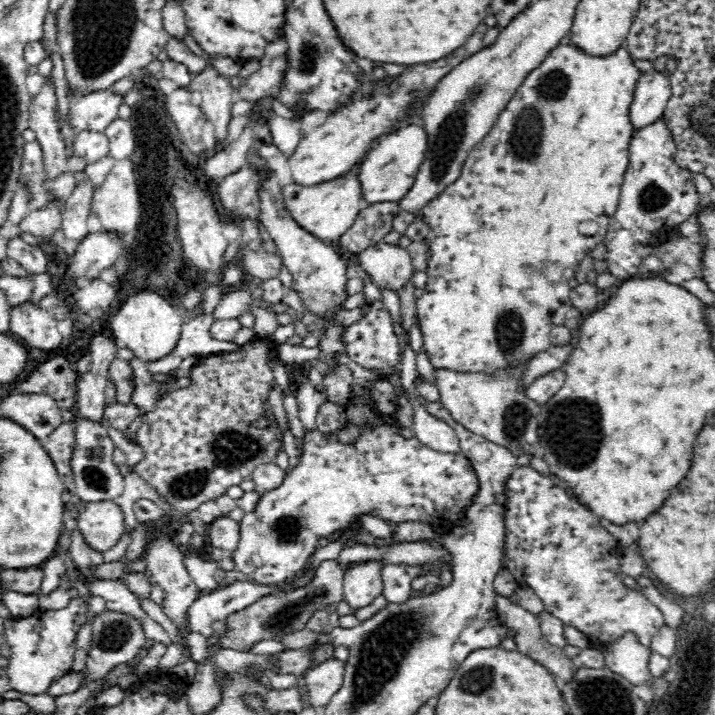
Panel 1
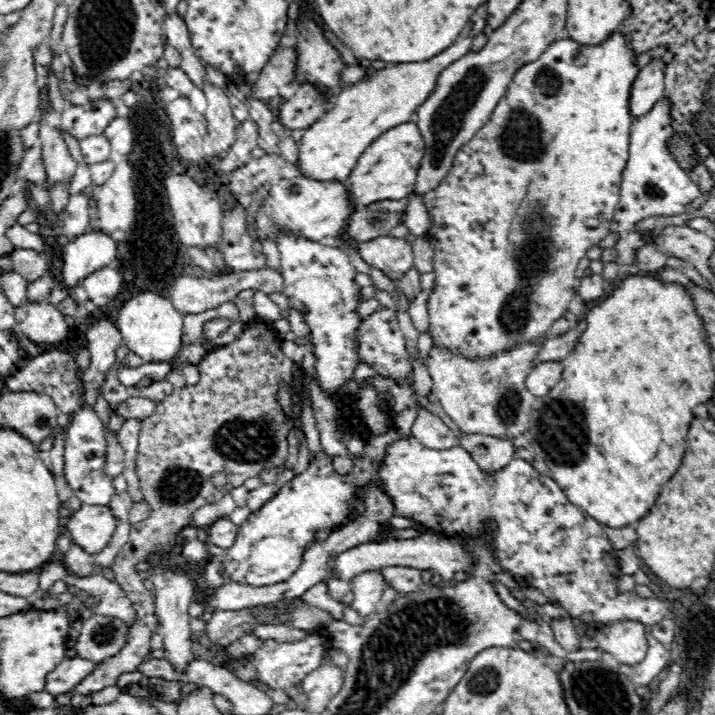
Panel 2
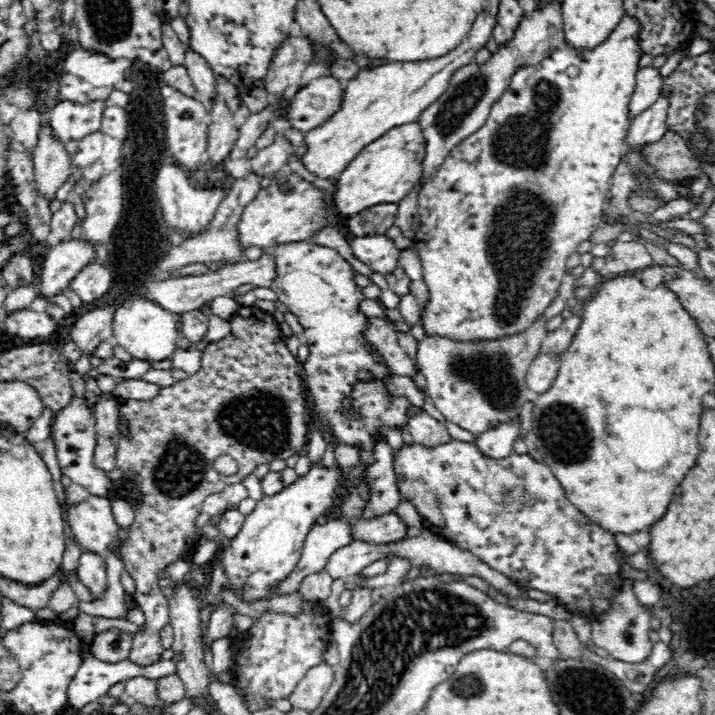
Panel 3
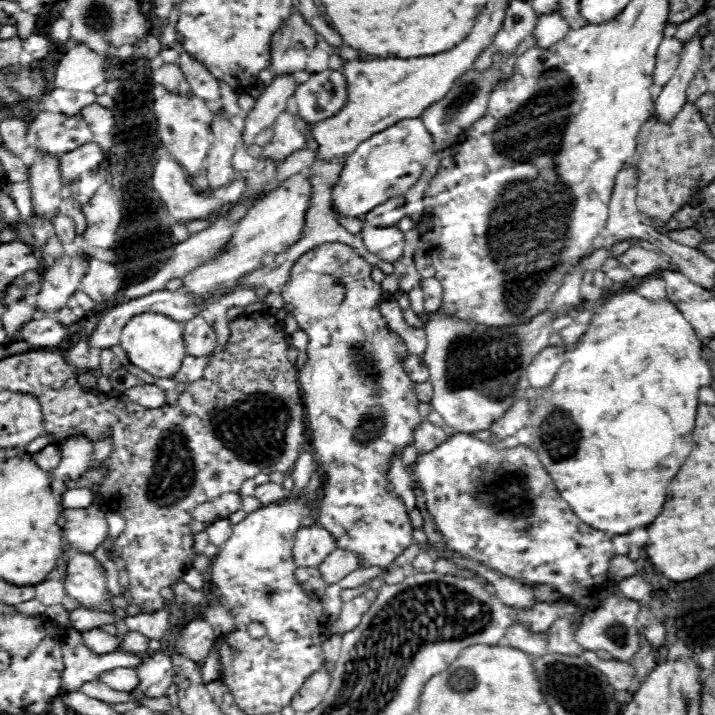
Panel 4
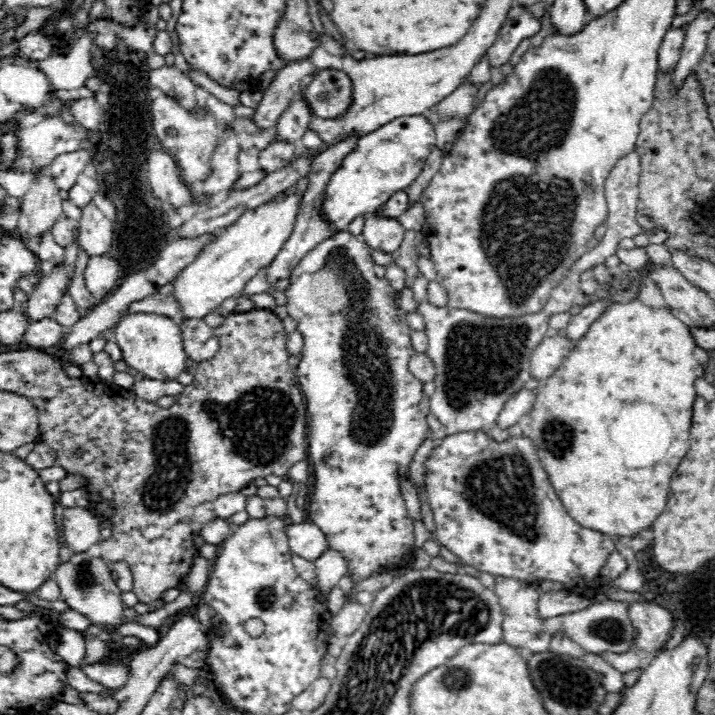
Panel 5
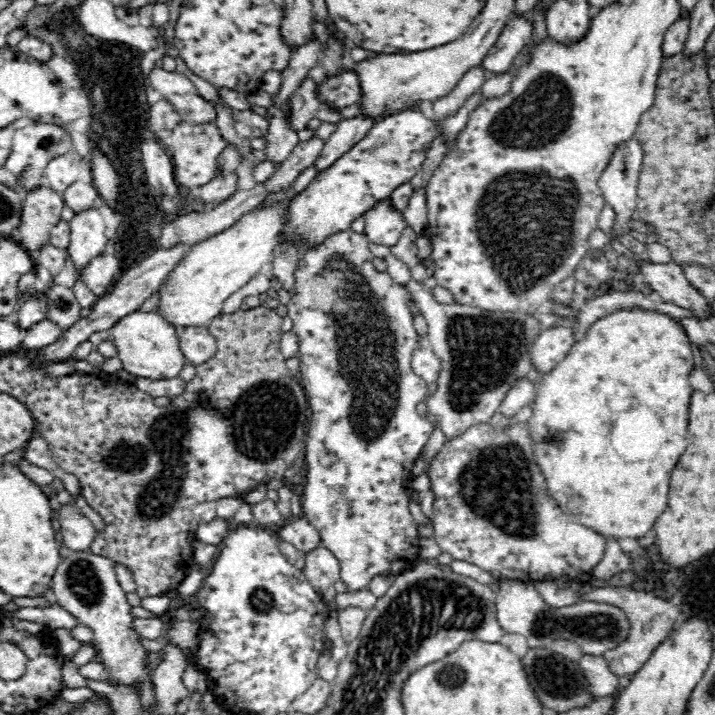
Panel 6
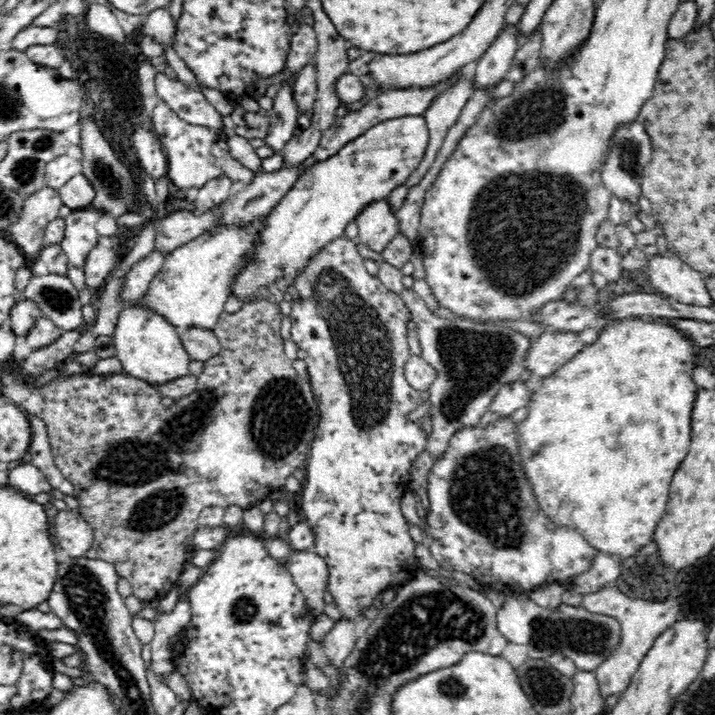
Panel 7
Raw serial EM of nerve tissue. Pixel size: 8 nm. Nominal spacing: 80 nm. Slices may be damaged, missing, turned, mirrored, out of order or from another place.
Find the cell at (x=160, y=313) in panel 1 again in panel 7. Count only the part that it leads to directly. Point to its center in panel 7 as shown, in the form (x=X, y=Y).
(x=150, y=348)

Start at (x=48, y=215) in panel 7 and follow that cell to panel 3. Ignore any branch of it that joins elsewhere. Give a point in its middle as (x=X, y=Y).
(x=53, y=165)

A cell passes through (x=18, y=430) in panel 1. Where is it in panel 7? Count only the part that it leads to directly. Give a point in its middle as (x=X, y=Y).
(x=5, y=537)

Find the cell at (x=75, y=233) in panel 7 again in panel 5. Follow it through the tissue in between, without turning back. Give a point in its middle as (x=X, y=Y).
(x=96, y=233)

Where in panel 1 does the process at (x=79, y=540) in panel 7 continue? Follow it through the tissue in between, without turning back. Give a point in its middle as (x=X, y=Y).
(x=102, y=524)

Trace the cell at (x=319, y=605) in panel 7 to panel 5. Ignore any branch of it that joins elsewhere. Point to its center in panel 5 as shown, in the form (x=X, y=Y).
(x=332, y=566)

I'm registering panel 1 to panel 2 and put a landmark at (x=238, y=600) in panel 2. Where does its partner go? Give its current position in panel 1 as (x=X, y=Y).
(x=240, y=599)

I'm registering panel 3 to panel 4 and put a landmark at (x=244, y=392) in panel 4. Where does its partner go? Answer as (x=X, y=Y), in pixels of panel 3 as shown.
(x=246, y=380)

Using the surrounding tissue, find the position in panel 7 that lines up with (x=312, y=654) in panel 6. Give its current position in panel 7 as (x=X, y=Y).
(x=298, y=663)

